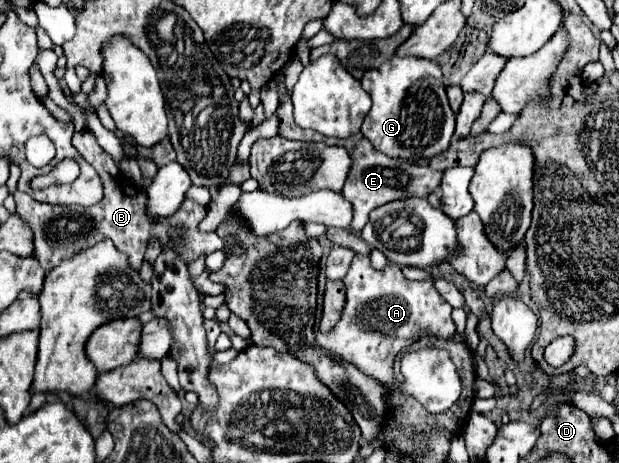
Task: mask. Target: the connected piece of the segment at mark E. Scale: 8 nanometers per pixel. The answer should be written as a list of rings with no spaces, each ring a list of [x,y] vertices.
[[[360,132],[350,136],[350,138],[336,140],[334,144],[344,146],[348,150],[348,154],[352,156],[352,166],[350,166],[346,184],[342,188],[342,196],[354,208],[354,218],[352,218],[350,228],[356,234],[364,228],[364,224],[368,222],[368,214],[374,208],[378,208],[382,204],[388,204],[392,200],[410,198],[410,196],[426,198],[442,182],[442,172],[436,172],[428,166],[416,166],[416,164],[410,164],[410,162],[404,162],[404,160],[392,160],[392,158],[384,156],[382,152],[376,152],[376,148],[372,148],[372,144],[368,144],[368,140],[364,140],[364,136]]]

